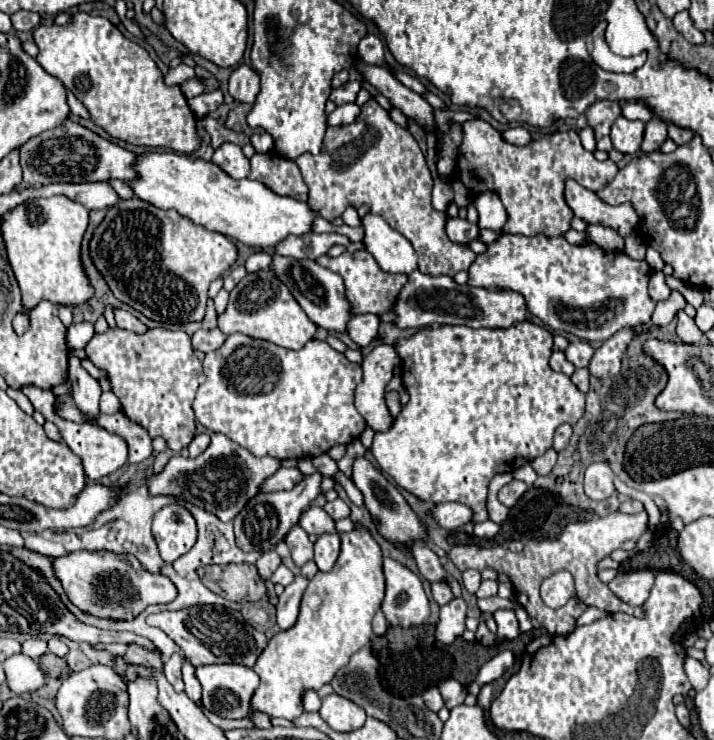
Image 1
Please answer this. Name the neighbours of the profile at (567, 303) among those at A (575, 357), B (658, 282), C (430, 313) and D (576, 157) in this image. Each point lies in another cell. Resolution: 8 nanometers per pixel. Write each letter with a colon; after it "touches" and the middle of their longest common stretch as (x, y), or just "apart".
A: touches (581, 339)
B: touches (648, 288)
C: touches (503, 290)
D: touches (531, 236)

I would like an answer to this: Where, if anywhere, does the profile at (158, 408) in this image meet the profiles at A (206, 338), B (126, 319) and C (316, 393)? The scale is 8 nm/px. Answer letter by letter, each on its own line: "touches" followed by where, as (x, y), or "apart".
A: touches (191, 344)
B: touches (131, 330)
C: touches (196, 391)

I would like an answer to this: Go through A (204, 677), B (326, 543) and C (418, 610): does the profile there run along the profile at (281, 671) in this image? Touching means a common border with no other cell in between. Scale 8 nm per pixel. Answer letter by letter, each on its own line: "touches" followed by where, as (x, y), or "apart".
A: touches (255, 689)
B: touches (337, 557)
C: touches (384, 583)

